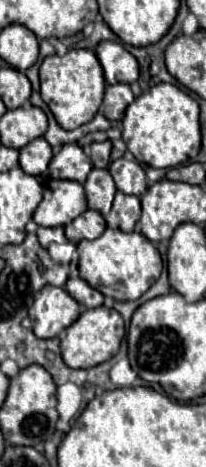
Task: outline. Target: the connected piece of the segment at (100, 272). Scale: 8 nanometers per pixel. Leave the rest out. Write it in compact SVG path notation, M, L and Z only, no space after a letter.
M107 229L99 239L81 241L77 244L79 254L78 271L81 279L85 279L91 287L101 289L117 289L121 287L121 297L117 301L133 301L139 299L161 275L163 261L159 251L145 239L141 233Z

